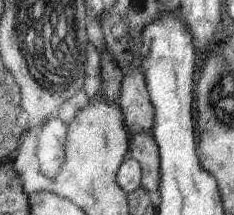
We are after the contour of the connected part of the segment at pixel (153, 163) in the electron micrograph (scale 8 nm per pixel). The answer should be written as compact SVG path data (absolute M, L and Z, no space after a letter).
M134 133L129 136L128 157L136 159L141 167L141 187L156 192L160 187L160 155L153 135Z

